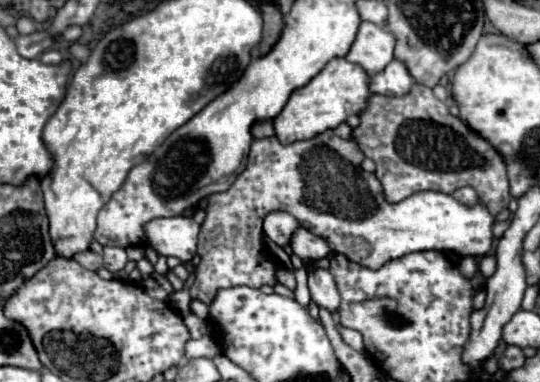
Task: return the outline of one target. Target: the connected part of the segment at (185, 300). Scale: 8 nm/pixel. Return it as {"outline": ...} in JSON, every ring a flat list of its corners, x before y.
{"outline":[[195,272,191,273,184,284,183,289,180,291,175,291,170,297,172,306,182,315,187,315,190,313,191,297,189,294,189,289,195,280,195,276]]}

